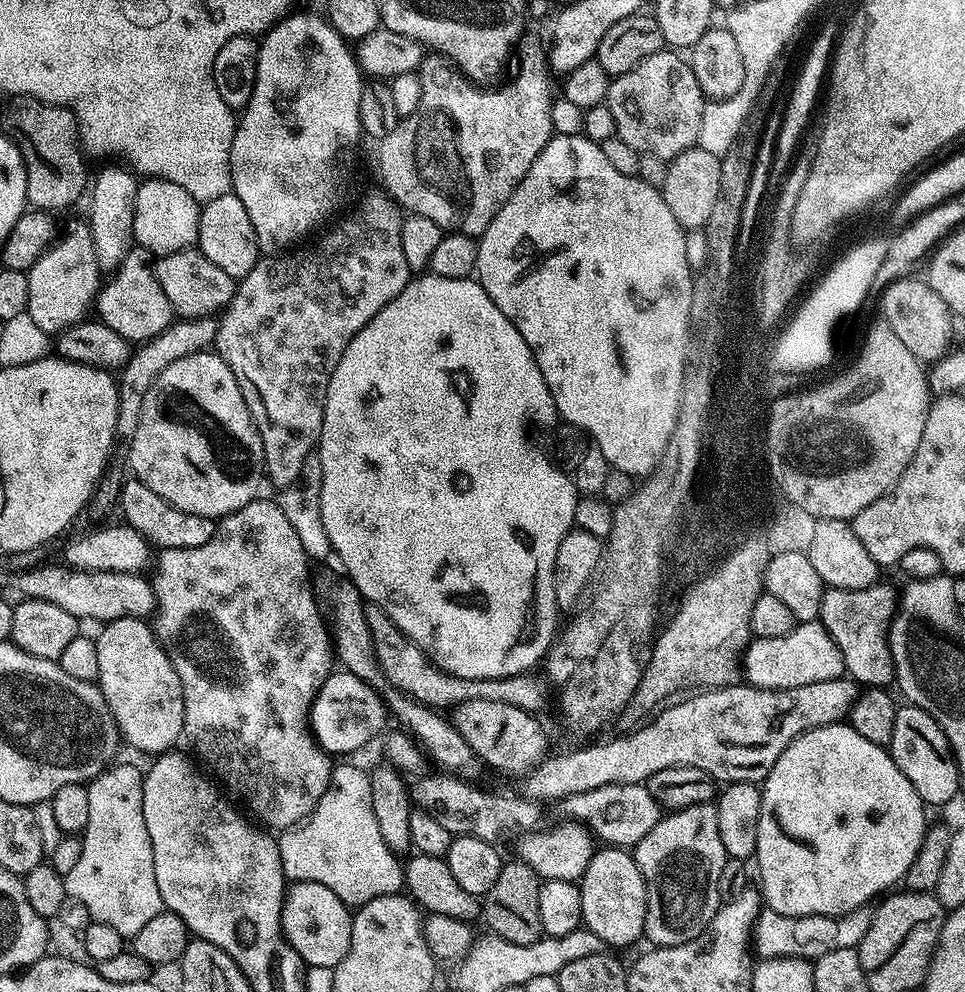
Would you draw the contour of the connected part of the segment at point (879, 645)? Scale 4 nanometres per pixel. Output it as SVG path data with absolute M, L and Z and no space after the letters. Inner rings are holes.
M877 582L862 590L842 590L841 588L828 588L822 594L820 615L818 617L830 638L838 646L844 659L844 671L857 685L864 688L887 689L893 683L896 671L892 665L892 655L888 649L888 627L892 624L892 615L896 612L898 603L897 589L892 589L885 582Z

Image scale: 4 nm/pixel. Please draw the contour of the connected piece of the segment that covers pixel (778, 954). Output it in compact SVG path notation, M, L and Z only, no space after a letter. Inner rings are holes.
M765 907L759 918L756 919L750 944L760 960L797 956L814 962L818 958L822 958L822 954L830 954L833 950L859 949L862 938L866 938L866 930L870 930L871 921L871 915L864 910L833 918L822 914L813 916L778 914L774 909Z

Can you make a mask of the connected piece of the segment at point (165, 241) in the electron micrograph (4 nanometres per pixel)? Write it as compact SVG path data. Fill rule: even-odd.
M148 178L140 184L134 202L134 241L139 247L159 258L174 254L183 248L191 248L199 241L201 201L195 200L182 186L174 186L169 180Z

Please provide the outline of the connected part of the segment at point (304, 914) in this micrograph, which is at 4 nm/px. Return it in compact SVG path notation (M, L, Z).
M296 882L287 889L284 897L280 931L309 969L334 970L350 950L352 918L349 905L344 904L334 890L314 882Z

